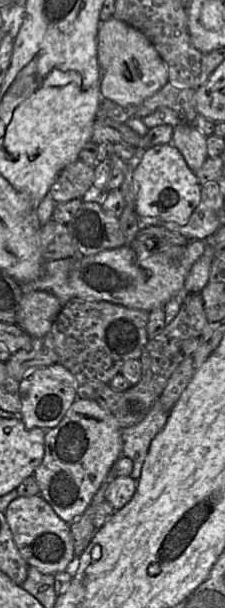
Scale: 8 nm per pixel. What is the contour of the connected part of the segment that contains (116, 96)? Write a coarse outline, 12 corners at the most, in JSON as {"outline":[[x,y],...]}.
{"outline":[[100,21],[101,101],[139,105],[168,83],[148,38]]}

